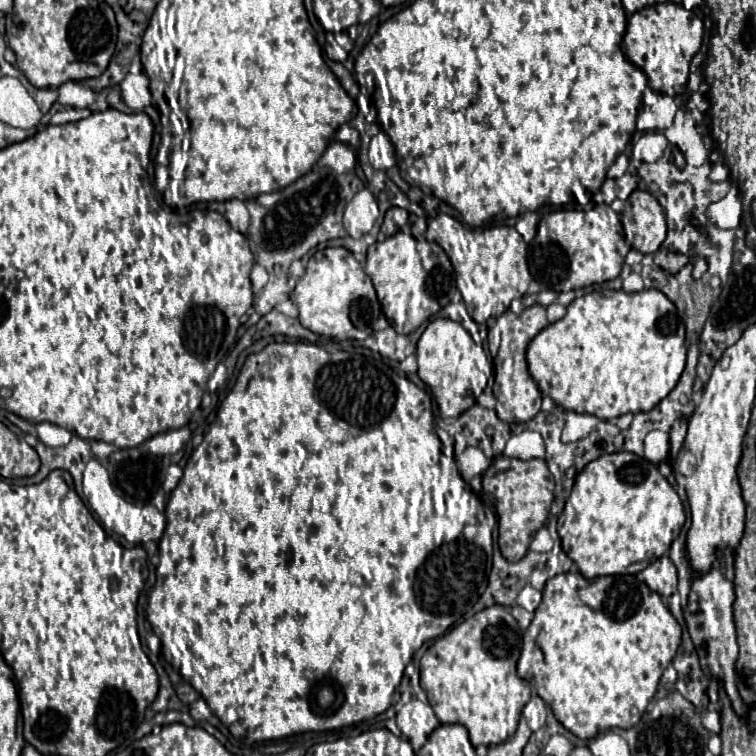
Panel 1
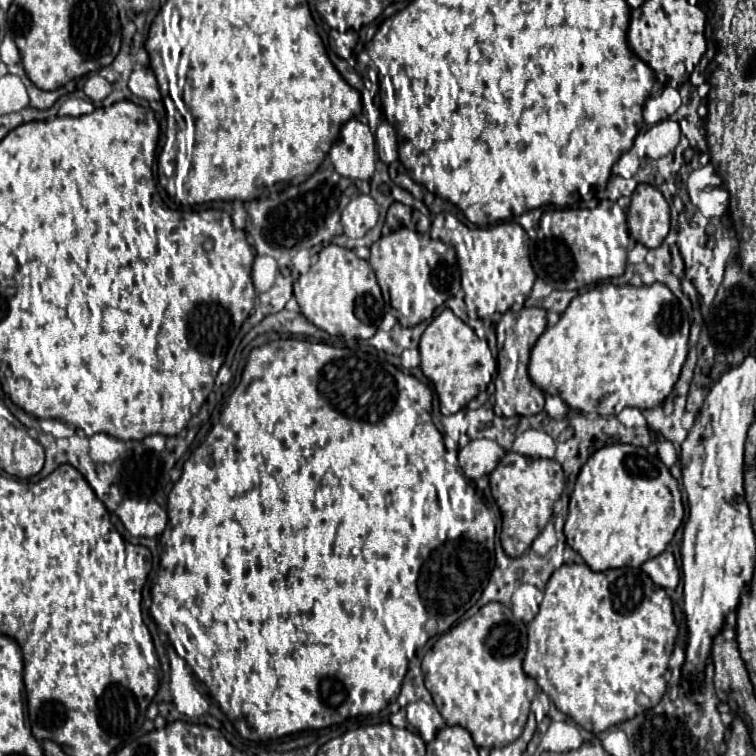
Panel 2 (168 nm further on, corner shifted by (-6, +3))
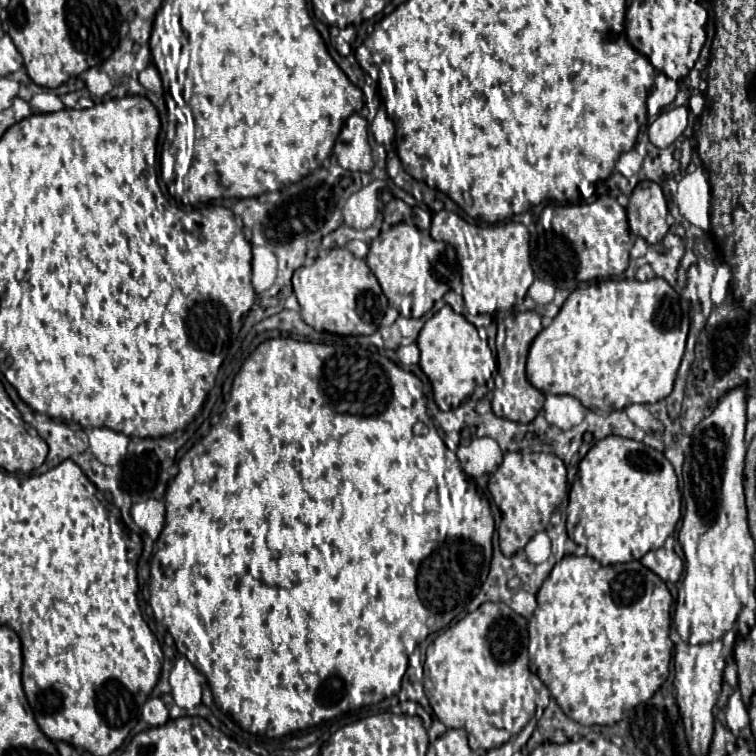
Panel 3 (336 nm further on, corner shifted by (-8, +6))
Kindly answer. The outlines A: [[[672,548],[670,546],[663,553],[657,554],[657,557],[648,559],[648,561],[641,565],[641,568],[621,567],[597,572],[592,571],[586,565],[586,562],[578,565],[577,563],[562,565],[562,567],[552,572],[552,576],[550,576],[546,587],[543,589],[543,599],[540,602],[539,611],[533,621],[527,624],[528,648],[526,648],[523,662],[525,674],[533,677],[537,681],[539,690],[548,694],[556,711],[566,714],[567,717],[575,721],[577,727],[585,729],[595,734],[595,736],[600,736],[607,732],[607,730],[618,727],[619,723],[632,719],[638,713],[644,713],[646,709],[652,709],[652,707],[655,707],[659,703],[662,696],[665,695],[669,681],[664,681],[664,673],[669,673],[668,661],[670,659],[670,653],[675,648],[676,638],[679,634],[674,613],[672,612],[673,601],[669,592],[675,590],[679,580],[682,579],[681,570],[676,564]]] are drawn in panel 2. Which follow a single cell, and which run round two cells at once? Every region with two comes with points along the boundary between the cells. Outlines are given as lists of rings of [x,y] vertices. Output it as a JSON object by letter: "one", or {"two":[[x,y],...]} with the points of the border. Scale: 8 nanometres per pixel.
{"A":{"two":[[641,567],[653,582],[668,592]]}}

